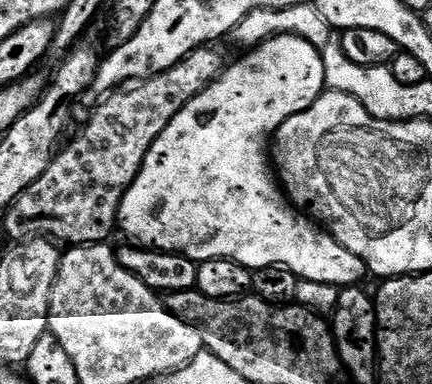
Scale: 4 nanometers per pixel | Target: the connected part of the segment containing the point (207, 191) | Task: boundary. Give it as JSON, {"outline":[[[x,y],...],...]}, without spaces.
{"outline":[[[282,33],[279,37],[271,37],[267,41],[262,41],[248,53],[251,54],[237,62],[236,65],[228,64],[219,78],[211,85],[204,87],[201,95],[194,97],[184,109],[177,111],[177,115],[171,120],[169,127],[165,127],[165,131],[161,131],[161,135],[157,135],[153,147],[149,147],[145,159],[141,163],[141,171],[137,175],[137,179],[133,179],[129,191],[125,191],[125,195],[121,199],[118,228],[121,233],[123,229],[124,235],[127,236],[124,238],[132,245],[137,245],[141,249],[160,249],[162,253],[180,253],[196,263],[229,259],[241,263],[252,271],[280,265],[296,273],[300,281],[312,281],[336,287],[358,286],[362,282],[359,280],[368,276],[367,264],[361,259],[357,259],[357,255],[353,255],[353,251],[341,247],[341,243],[337,239],[333,239],[326,229],[317,228],[316,222],[312,221],[306,213],[300,213],[287,200],[287,195],[283,192],[276,174],[273,172],[272,162],[269,160],[269,146],[272,144],[275,132],[281,127],[281,123],[285,123],[285,119],[305,111],[325,91],[327,80],[325,79],[325,63],[320,46],[293,36],[291,33]]]}

